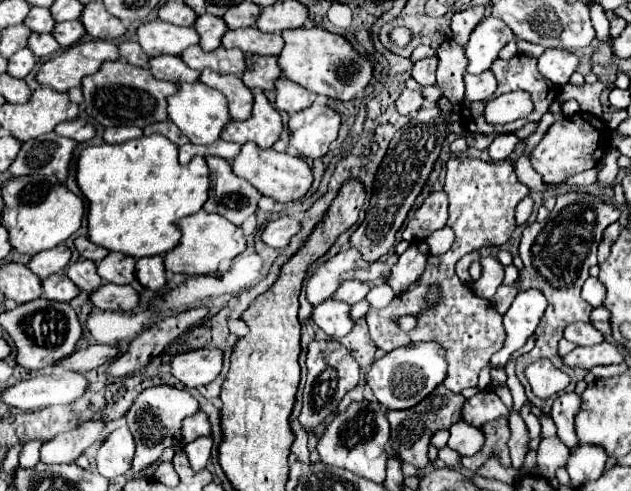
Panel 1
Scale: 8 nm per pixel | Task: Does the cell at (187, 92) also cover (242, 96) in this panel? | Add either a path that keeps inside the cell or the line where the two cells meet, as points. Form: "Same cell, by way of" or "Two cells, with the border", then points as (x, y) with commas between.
Two cells, with the border (199, 80), (224, 95), (231, 120)

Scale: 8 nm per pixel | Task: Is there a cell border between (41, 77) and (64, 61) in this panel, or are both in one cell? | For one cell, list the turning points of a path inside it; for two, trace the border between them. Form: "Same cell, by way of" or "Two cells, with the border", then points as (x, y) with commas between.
Same cell, by way of (52, 70)

